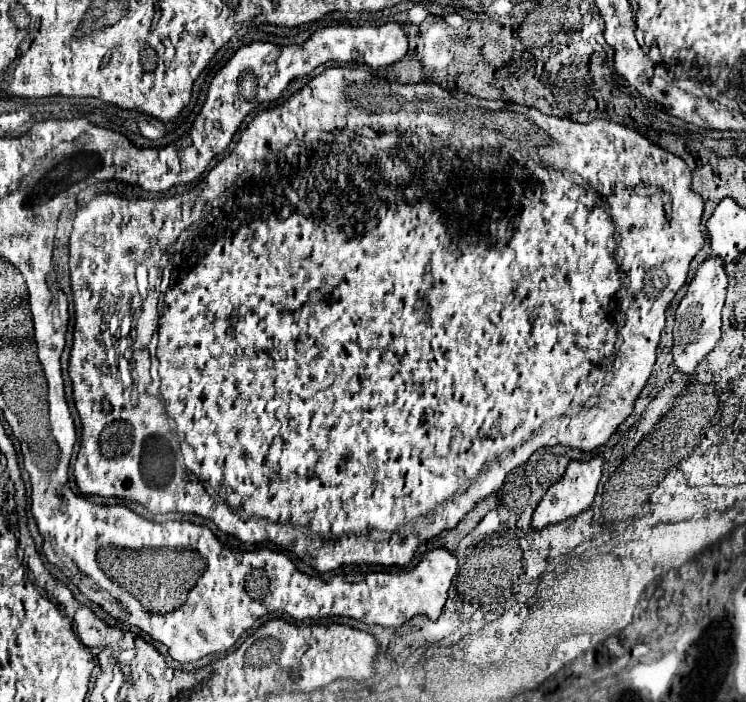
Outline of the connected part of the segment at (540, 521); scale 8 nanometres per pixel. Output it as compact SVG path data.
M596 454L588 462L572 460L568 464L562 480L558 480L554 486L550 486L550 490L546 492L546 496L538 504L538 508L534 512L534 518L532 518L532 526L534 528L544 528L548 524L556 524L556 522L562 522L566 518L572 518L572 516L578 516L580 512L584 512L594 502L596 488L598 488L600 476L602 476L602 466L604 466L604 454Z

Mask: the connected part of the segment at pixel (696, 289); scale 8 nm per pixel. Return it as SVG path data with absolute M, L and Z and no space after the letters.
M708 256L696 270L688 290L676 310L676 324L674 324L674 346L672 356L674 364L682 374L690 374L696 370L698 362L716 346L720 338L720 312L726 300L728 288L728 272L726 264L718 256Z

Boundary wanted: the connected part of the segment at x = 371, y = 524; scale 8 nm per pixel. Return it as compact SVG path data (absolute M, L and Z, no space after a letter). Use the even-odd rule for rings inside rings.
M338 66L338 68L328 68L328 70L324 70L324 72L322 72L322 74L318 74L318 76L316 76L316 78L312 78L312 80L310 80L310 82L308 82L308 84L306 84L306 86L304 86L304 88L302 88L302 90L298 90L298 92L294 92L294 94L292 94L292 96L290 96L290 98L288 98L288 100L286 100L286 102L284 102L284 104L278 104L278 106L274 106L274 108L268 108L268 110L262 110L262 112L260 112L260 114L258 114L258 116L256 116L256 118L254 118L254 120L252 120L252 122L250 122L250 124L248 124L248 128L246 128L246 130L242 130L242 134L240 134L240 140L238 140L238 144L236 144L236 150L234 150L234 152L232 152L232 154L230 154L230 156L226 156L226 158L224 158L224 160L220 160L220 162L218 162L218 164L216 164L216 166L214 166L214 168L212 168L212 170L210 170L210 172L208 172L208 174L206 174L206 176L204 176L204 178L202 178L202 180L200 180L200 182L198 182L198 186L196 186L196 188L194 188L194 190L190 190L190 192L188 192L188 194L182 194L182 196L174 196L174 198L160 198L160 200L128 200L128 198L122 198L122 196L116 196L116 194L110 194L110 192L102 192L102 194L98 194L98 196L94 196L94 198L92 198L92 200L90 200L90 202L88 202L88 204L84 204L84 206L80 206L80 208L78 208L78 212L76 212L76 218L74 218L74 228L72 228L72 236L70 236L70 286L72 286L72 296L74 296L74 308L76 308L76 326L74 326L74 342L72 342L72 352L70 352L70 366L68 366L68 374L70 374L70 380L72 380L72 396L74 396L74 402L76 402L76 408L78 408L78 414L80 414L80 420L82 420L82 438L80 438L80 452L78 452L78 456L76 456L76 464L74 464L74 478L76 478L76 484L78 484L78 490L80 490L80 492L82 492L82 494L98 494L98 495L84 495L84 497L85 497L85 498L86 498L86 499L87 499L87 500L88 500L88 501L90 501L90 502L94 502L94 504L100 504L100 506L102 506L102 505L115 505L115 504L119 504L119 505L121 505L121 506L122 506L122 505L124 505L124 506L128 506L128 508L130 508L130 509L131 509L131 510L132 510L132 511L134 511L134 512L136 512L136 513L137 513L137 514L138 514L138 515L140 515L140 516L143 516L143 517L144 517L144 518L146 518L146 519L147 519L147 520L150 520L150 521L151 521L151 522L158 522L158 524L159 524L159 523L164 523L164 522L168 522L168 521L178 521L178 512L180 512L180 514L195 514L195 515L198 515L198 516L202 516L202 517L204 517L204 518L214 518L214 516L212 516L212 514L214 514L214 510L216 510L216 500L214 500L214 498L212 498L212 497L211 497L211 496L210 496L210 494L208 494L208 492L206 492L206 488L204 488L204 486L202 486L202 484L200 484L200 482L192 482L192 480L190 480L190 472L188 472L188 470L192 470L192 472L194 472L194 474L196 474L196 476L198 476L198 478L200 478L200 480L202 480L202 482L206 482L206 484L210 484L210 486L212 486L212 488L214 488L214 490L216 490L216 494L218 494L218 496L220 496L220 500L222 500L222 502L226 502L226 504L228 504L228 506L230 506L230 508L234 508L234 510L238 510L238 512L244 512L244 514L248 514L248 516L262 516L262 518L268 518L268 536L244 536L244 542L250 542L250 544L256 544L256 542L274 542L274 544L278 544L278 546L282 546L282 548L286 548L286 550L288 550L288 551L293 551L293 550L294 550L294 554L296 554L296 555L297 555L297 556L298 556L298 557L299 557L299 558L300 558L300 559L301 559L301 560L303 560L303 561L304 561L304 562L305 562L305 563L307 563L307 564L309 564L309 565L311 565L311 566L312 566L312 567L313 567L313 568L315 568L315 569L316 569L316 570L317 570L317 571L318 571L318 572L320 572L320 573L325 573L325 572L330 572L330 571L333 571L333 570L336 570L336 568L338 568L338 566L342 566L342 564L382 564L382 566L386 566L386 562L390 562L390 566L404 566L404 564L408 564L408 562L410 562L410 560L412 560L412 556L414 556L414 552L416 552L416 548L418 548L418 546L420 546L420 544L422 544L422 542L424 542L424 540L430 540L430 538L434 538L434 536L438 536L438 534L440 534L440 532L442 532L442 530L448 530L448 528L454 528L454 526L456 526L456 524L458 524L458 522L460 522L460 518L462 518L462 516L464 516L464 514L468 514L468 512L470 512L470 510L472 510L472 506L474 506L474 504L476 504L476 502L478 502L478 500L482 500L482 498L486 498L486 496L488 496L488 494L492 494L492 492L496 492L496 490L498 490L498 488L500 488L500 484L502 484L502 482L504 482L504 476L506 476L506 472L508 472L508 470L512 470L512 468L516 468L516 466L520 466L520 464L524 464L524 462L526 462L526 460L528 460L528 458L530 458L530 456L532 456L532 454L534 454L534 452L536 452L536 450L538 450L538 448L541 448L541 447L543 447L543 446L554 446L554 445L557 445L557 444L564 444L564 446L572 446L572 448L580 448L580 450L586 450L586 452L588 452L588 450L594 450L594 448L598 448L598 446L604 446L604 444L606 444L606 442L608 442L608 438L610 438L610 436L612 436L612 434L614 434L614 432L616 432L616 428L618 428L618 426L620 426L620 422L622 422L622 420L626 420L626 416L628 416L628 414L630 414L630 412L632 412L632 404L634 404L634 400L636 400L636 398L638 398L638 394L640 394L640 390L642 390L642 388L644 388L644 384L646 384L646 380L648 380L648 378L650 378L650 374L652 374L652 366L654 366L654 362L656 362L656 346L658 346L658 342L660 342L660 334L662 334L662 330L664 330L664 312L666 312L666 306L668 306L668 304L670 304L670 302L672 302L672 298L674 298L674 294L676 294L676 292L678 292L678 290L680 290L680 288L682 288L682 284L684 284L684 282L686 282L686 274L688 274L688 266L690 266L690 262L692 262L692 258L694 258L694 256L696 256L696 254L698 254L698 250L700 250L700 248L702 248L702 246L704 246L704 232L702 232L702 228L700 228L700 220L702 220L702 210L704 210L704 200L702 200L702 196L700 196L700 194L696 194L696 192L694 192L694 190L692 190L692 172L690 172L690 170L688 170L688 166L686 166L686 162L684 162L684 160L682 160L682 158L678 158L678 156L676 156L676 154L672 154L672 152L668 152L668 150L664 150L664 148L660 148L660 146L656 146L656 144L654 144L654 142L650 142L650 140L648 140L648 138L646 138L646 136L642 136L642 134L638 134L638 132L636 132L636 130L632 130L632 128L626 128L626 126L620 126L620 124L616 124L616 122L604 122L604 120L594 120L594 122L588 122L588 124L578 124L578 122L572 122L572 120L564 120L564 118L554 118L554 116L546 116L546 114L542 114L542 112L538 112L538 110L536 110L536 108L526 108L526 106L518 106L518 104L508 104L508 102L504 102L504 100L482 100L482 98L474 98L474 96L470 96L470 94L464 94L464 92L448 92L448 90L444 90L444 88L440 88L440 86L436 86L436 84L428 84L428 82L424 82L424 84L398 84L398 82L388 82L388 80L384 80L384 78L376 78L376 76L372 76L372 74L370 74L370 72L368 72L368 70L364 70L364 68L362 68L362 66L360 66L360 68L344 68L344 66ZM586 184L588 184L588 186L590 186L590 188L594 188L594 190L596 190L596 194L598 194L598 198L600 198L600 200L602 200L602 202L604 202L604 204L606 204L606 206L608 206L608 211L607 211L607 209L606 209L606 208L604 208L604 206L602 206L602 204L600 204L600 200L598 200L598 198L596 198L596 194L594 194L594 190L590 190L590 188L588 188L588 186L586 186ZM174 222L180 222L180 224L184 224L184 228L182 228L182 232L180 232L180 228L178 228L178 224L174 224ZM615 228L616 228L616 234L618 234L618 244L620 244L620 248L622 248L622 250L624 250L624 260L622 260L622 264L620 264L620 266L619 266L619 265L618 265L618 264L617 264L617 262L616 262L616 260L615 260L615 252L616 252L616 249L617 249L617 241L616 241L616 238L615 238L615 236L612 236L612 232L614 232L614 231L615 231ZM474 238L490 238L490 240L496 240L496 242L494 242L494 246L482 246L482 242L474 242ZM173 250L174 250L174 252L178 252L178 254L176 254L176 256L174 256L174 260L176 260L176 258L180 258L180 262L182 262L182 278L172 278L172 280L170 280L170 288L168 288L168 296L166 296L166 310L164 310L164 316L162 316L162 318L160 318L160 317L159 317L159 314L158 314L158 309L157 309L157 304L158 304L158 299L159 299L159 293L160 293L160 290L159 290L159 289L160 289L160 284L161 284L161 279L162 279L162 272L163 272L163 270L164 270L164 268L165 268L165 267L167 267L167 263L170 263L170 257L171 257L171 254L172 254L172 253L173 253ZM620 270L624 270L624 288L626 288L626 292L628 292L628 302L630 302L630 304L628 304L628 310L626 310L626 322L624 322L624 334L622 334L622 336L620 336L620 338L622 338L622 340L620 340L620 346L618 346L618 347L617 347L617 348L614 348L614 344L616 344L616 336L614 336L614 308L612 308L612 302L614 302L614 301L616 301L616 297L615 297L615 293L616 293L616 292L617 292L617 291L618 291L618 290L619 290L619 289L620 289L620 287L621 287L621 274L620 274L620 273L619 273L619 272L618 272L618 271L620 271ZM128 309L131 309L131 310L132 310L132 320L133 320L133 322L132 322L132 327L133 327L133 329L136 329L136 330L137 330L137 335L132 335L132 338L131 338L131 339L130 339L130 338L126 338L126 346L130 346L130 348L120 348L120 346L118 346L118 344L114 344L114 350L110 350L110 344L108 344L108 342L110 342L110 340L112 340L112 338L110 338L110 330L114 330L114 342L120 342L120 340L122 340L122 336L120 336L120 316L124 316L124 312L127 312L127 310L128 310ZM158 328L159 328L159 330L158 330L158 334L160 334L160 340L158 340L158 348L156 348L156 356L158 356L158 360L160 360L160 378L162 378L162 388L159 388L159 390L160 390L160 395L159 395L159 397L156 397L156 396L152 396L152 394L150 394L150 392L148 392L148 388L150 388L150 384L152 384L152 378L150 378L150 366L151 366L151 356L150 356L150 350L148 350L148 349L147 349L147 346L148 346L148 344L149 344L149 341L150 341L150 340L151 340L151 337L152 337L152 335L153 335L153 333L154 333L154 332L155 332L155 331L156 331L156 329L158 329ZM110 360L112 360L112 362L116 362L116 370L118 370L118 378L120 378L120 382L118 382L118 378L114 378L114 374L110 374ZM328 514L330 514L330 518L334 518L334 516L336 516L336 522L326 522L326 516L328 516Z

